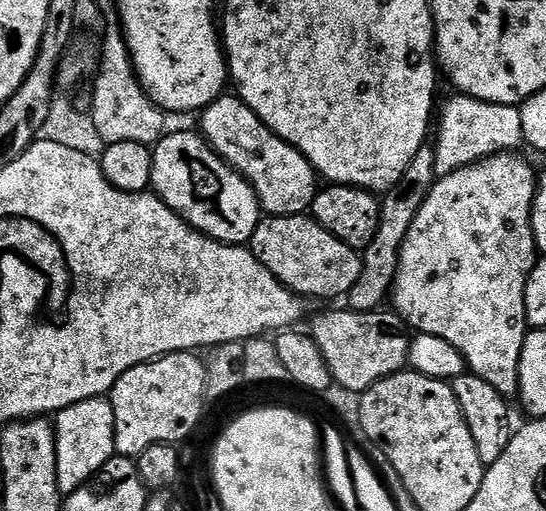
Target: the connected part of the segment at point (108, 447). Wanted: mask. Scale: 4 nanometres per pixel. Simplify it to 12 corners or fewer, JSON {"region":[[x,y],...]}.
{"region":[[112,399],[56,413],[59,490],[86,487],[115,456]]}

